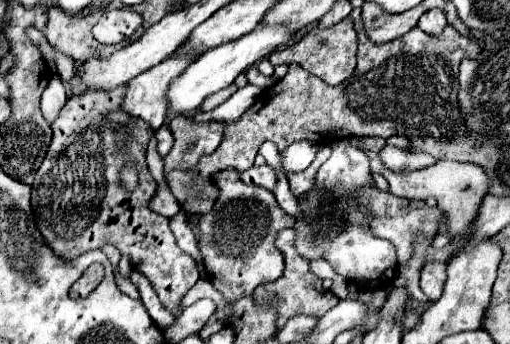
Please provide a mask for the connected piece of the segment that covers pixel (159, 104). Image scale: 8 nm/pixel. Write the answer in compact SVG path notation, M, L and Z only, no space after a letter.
M172 56L160 62L158 66L138 74L126 86L126 94L122 100L122 110L146 120L154 130L158 130L166 120L166 86L170 78L182 74L182 70L196 56Z

